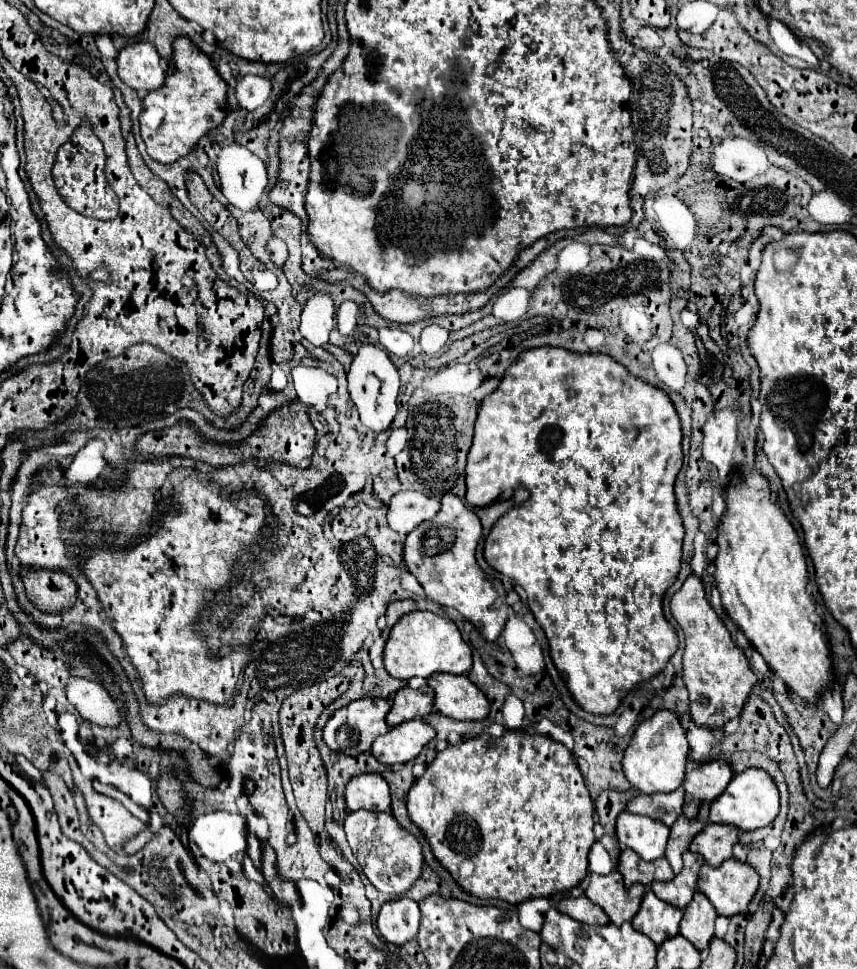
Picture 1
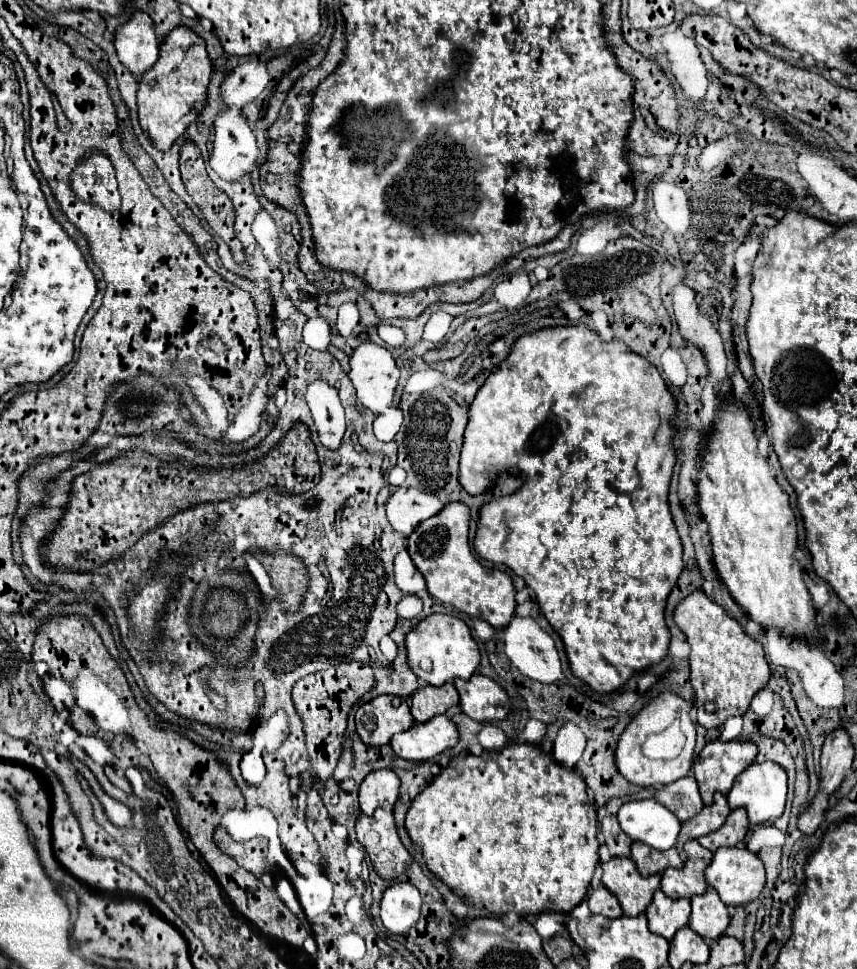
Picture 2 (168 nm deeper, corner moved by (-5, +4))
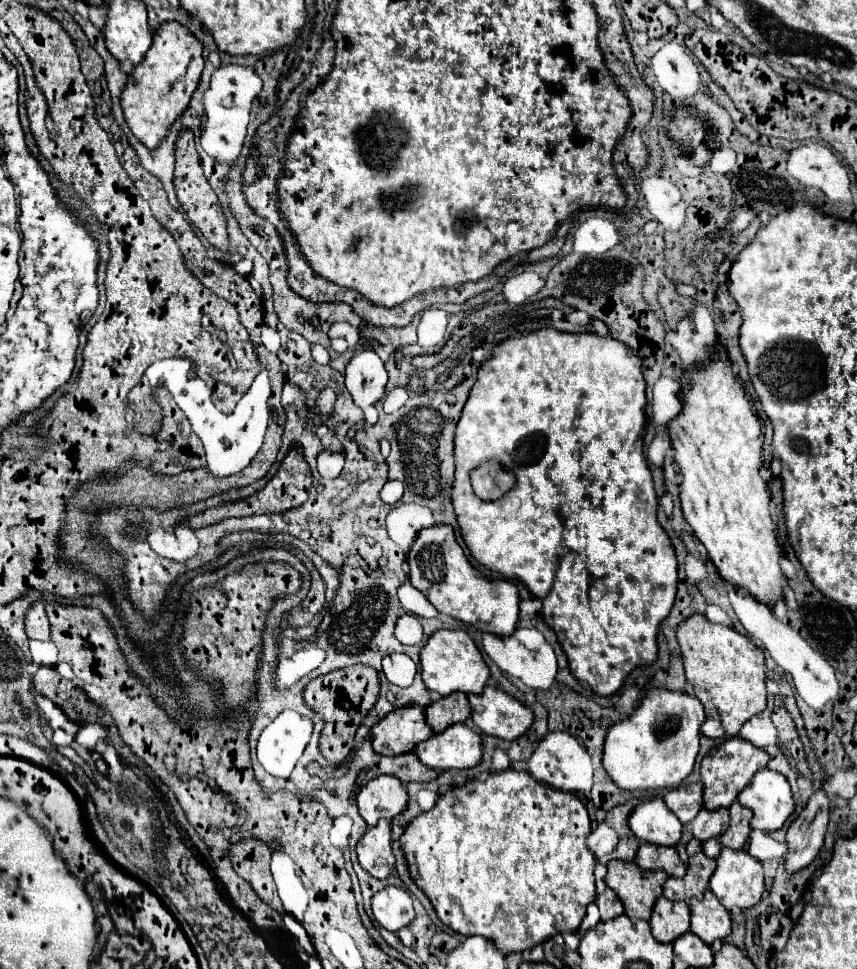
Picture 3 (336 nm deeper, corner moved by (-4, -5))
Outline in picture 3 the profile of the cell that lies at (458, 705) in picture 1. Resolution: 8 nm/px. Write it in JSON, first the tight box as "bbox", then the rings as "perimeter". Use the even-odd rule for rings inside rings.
{"bbox":[468,686,532,740],"perimeter":[[[486,686],[482,694],[468,694],[472,720],[480,732],[502,740],[516,740],[532,724],[532,712],[502,690]]]}

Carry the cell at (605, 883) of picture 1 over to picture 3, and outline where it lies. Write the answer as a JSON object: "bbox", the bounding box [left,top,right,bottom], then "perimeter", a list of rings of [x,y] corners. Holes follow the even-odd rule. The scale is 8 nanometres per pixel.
{"bbox":[604,860,668,920],"perimeter":[[[612,860],[608,862],[608,874],[604,882],[618,894],[630,920],[648,920],[654,902],[662,896],[662,884],[666,882],[666,878],[668,874],[662,870],[646,872],[640,870],[634,862]]]}

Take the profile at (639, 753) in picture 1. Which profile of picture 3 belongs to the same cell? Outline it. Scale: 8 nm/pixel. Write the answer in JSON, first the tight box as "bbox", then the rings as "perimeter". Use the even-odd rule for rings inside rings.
{"bbox":[604,688,704,790],"perimeter":[[[652,688],[648,696],[640,702],[634,714],[618,724],[614,724],[606,734],[604,744],[604,768],[618,788],[624,790],[658,790],[678,786],[694,768],[700,740],[700,724],[704,722],[704,706],[698,698],[692,698],[682,692]]]}

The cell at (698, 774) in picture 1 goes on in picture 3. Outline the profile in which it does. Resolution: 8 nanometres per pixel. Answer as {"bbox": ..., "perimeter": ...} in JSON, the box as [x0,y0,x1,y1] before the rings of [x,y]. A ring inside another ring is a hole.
{"bbox":[700,736,768,810],"perimeter":[[[738,736],[724,740],[720,746],[712,748],[700,766],[700,782],[704,788],[704,808],[706,810],[716,810],[716,808],[728,808],[740,790],[754,778],[754,774],[768,764],[768,754],[760,748],[756,748],[752,742],[742,740]]]}

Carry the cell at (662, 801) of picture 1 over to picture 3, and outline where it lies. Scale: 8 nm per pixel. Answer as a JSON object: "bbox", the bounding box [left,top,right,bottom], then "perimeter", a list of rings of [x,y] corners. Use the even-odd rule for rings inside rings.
{"bbox":[664,784,702,824],"perimeter":[[[682,784],[664,794],[666,806],[676,814],[676,818],[686,824],[698,816],[702,810],[702,786],[700,784]]]}

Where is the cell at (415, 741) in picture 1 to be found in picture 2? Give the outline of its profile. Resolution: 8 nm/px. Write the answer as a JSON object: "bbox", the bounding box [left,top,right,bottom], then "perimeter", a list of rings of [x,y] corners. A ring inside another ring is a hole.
{"bbox":[391,715,459,761],"perimeter":[[[437,715],[429,723],[417,723],[405,733],[391,739],[393,751],[409,761],[427,761],[445,749],[453,749],[459,741],[457,725],[447,715]]]}

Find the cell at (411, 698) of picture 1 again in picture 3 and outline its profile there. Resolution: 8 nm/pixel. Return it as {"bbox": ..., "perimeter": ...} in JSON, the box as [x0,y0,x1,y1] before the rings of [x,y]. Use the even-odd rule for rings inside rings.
{"bbox":[426,692,470,732],"perimeter":[[[454,692],[448,698],[440,698],[432,702],[426,710],[426,724],[434,732],[442,732],[450,724],[464,722],[470,716],[470,704],[464,692]]]}

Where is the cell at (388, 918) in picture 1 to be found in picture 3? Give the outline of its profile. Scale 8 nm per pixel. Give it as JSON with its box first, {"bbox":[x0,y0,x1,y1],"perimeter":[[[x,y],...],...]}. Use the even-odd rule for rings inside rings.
{"bbox":[372,886,414,932],"perimeter":[[[388,886],[372,896],[372,912],[382,928],[398,932],[414,920],[414,900],[406,890]]]}

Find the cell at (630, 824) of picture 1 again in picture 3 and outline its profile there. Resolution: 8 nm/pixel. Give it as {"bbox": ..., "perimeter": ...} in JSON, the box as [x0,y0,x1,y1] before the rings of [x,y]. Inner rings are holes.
{"bbox":[628,798,682,846],"perimeter":[[[662,798],[638,804],[628,818],[628,826],[640,842],[658,846],[676,846],[682,834],[680,820],[666,808]]]}

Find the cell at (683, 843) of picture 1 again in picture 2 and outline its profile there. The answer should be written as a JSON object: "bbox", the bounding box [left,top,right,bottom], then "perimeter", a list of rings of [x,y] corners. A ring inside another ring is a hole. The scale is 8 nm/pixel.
{"bbox":[675,793,731,861],"perimeter":[[[717,793],[713,805],[703,807],[699,815],[695,815],[695,817],[689,819],[689,821],[685,821],[683,827],[681,827],[679,839],[677,839],[677,843],[675,843],[675,849],[679,851],[681,859],[683,859],[683,861],[687,859],[687,855],[685,855],[685,851],[683,851],[685,841],[689,841],[689,839],[699,839],[701,835],[707,835],[707,833],[717,831],[717,829],[727,821],[729,813],[731,813],[731,809],[729,809],[727,797],[725,797],[723,793]]]}

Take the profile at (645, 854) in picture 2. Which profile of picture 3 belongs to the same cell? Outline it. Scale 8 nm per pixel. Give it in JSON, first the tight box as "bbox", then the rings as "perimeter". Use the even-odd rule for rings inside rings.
{"bbox":[636,844,686,878],"perimeter":[[[642,844],[636,852],[636,864],[642,870],[664,870],[668,876],[676,878],[686,874],[686,864],[678,858],[676,848]]]}

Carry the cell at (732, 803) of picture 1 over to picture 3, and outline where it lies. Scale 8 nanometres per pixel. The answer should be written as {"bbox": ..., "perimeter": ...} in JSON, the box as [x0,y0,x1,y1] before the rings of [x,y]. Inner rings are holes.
{"bbox":[738,770,794,832],"perimeter":[[[760,770],[738,794],[738,802],[754,812],[750,826],[770,832],[782,828],[794,812],[794,798],[786,776],[774,770]]]}

